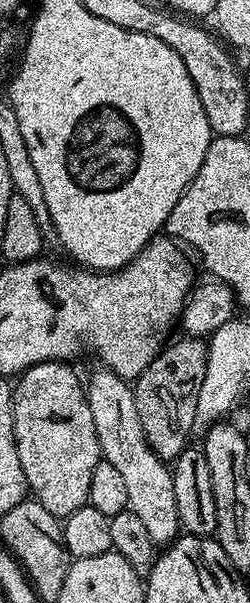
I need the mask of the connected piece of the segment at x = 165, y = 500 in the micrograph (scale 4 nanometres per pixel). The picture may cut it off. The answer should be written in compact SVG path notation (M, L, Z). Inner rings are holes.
M96 367L91 377L86 377L85 391L89 410L93 410L93 426L97 426L97 442L103 451L102 459L121 473L125 491L129 493L128 509L137 514L145 525L149 538L157 546L166 546L180 535L181 525L177 514L177 497L173 495L173 472L160 460L141 430L141 418L137 418L135 389L128 381L107 368Z

